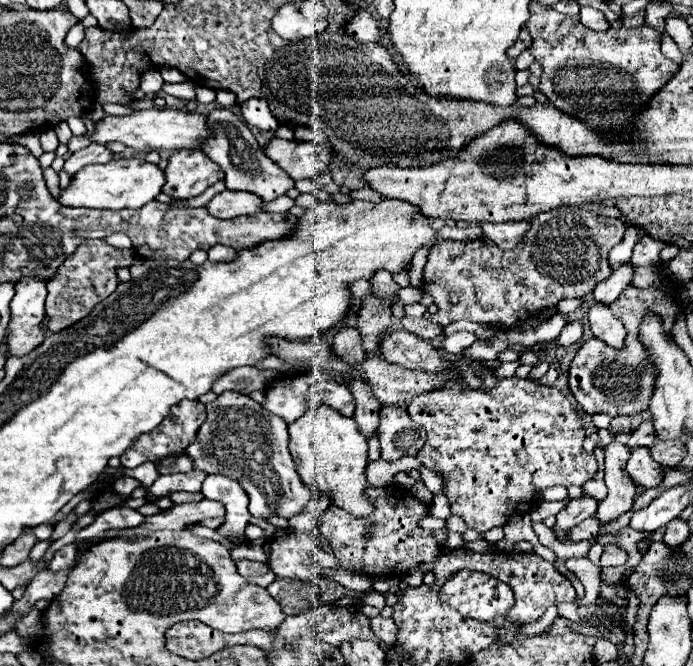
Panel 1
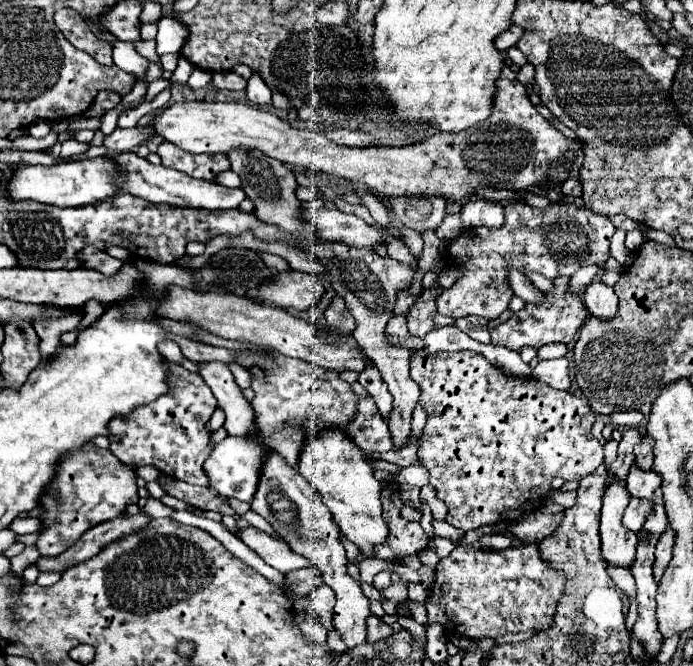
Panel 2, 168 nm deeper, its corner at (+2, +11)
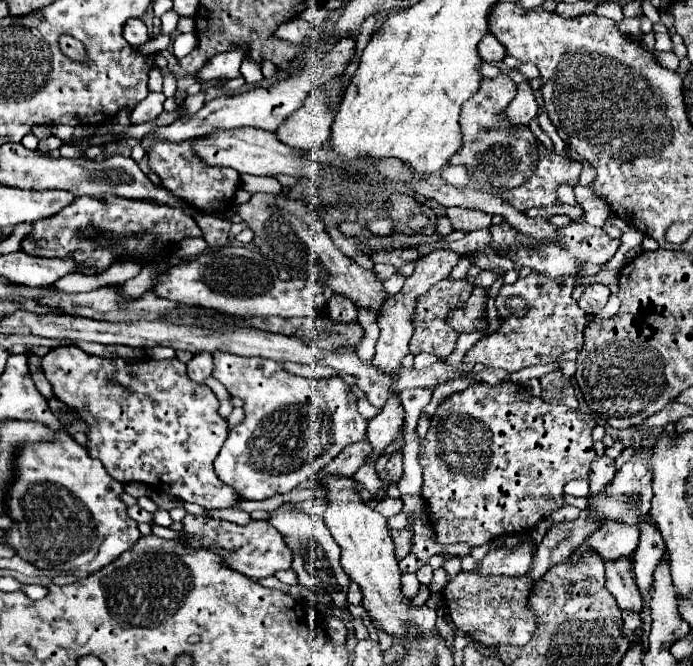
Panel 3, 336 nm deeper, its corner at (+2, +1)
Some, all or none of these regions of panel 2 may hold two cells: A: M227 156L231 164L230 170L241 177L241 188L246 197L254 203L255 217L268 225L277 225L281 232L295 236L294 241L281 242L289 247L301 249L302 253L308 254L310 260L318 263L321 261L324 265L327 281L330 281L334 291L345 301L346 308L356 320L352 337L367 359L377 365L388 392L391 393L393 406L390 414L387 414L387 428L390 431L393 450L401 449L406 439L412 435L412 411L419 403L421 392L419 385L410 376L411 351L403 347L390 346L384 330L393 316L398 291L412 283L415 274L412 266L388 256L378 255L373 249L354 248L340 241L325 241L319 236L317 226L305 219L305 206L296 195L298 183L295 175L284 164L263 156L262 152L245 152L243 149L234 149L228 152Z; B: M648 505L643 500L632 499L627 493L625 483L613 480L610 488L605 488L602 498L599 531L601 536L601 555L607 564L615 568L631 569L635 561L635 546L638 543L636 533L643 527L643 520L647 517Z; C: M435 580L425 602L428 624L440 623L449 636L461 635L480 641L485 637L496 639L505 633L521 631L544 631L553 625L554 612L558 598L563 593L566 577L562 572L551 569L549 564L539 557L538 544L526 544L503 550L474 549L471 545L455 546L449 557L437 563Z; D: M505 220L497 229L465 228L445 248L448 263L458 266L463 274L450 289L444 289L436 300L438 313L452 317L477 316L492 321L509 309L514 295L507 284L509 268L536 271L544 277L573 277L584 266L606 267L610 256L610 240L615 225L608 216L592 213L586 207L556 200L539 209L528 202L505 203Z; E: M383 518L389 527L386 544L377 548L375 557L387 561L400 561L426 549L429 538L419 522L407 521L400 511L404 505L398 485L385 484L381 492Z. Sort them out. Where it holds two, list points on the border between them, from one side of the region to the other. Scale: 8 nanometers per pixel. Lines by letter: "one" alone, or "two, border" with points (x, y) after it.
A: one
B: two, border (631, 498), (622, 510), (620, 522), (625, 528), (635, 534)
C: one
D: one
E: one

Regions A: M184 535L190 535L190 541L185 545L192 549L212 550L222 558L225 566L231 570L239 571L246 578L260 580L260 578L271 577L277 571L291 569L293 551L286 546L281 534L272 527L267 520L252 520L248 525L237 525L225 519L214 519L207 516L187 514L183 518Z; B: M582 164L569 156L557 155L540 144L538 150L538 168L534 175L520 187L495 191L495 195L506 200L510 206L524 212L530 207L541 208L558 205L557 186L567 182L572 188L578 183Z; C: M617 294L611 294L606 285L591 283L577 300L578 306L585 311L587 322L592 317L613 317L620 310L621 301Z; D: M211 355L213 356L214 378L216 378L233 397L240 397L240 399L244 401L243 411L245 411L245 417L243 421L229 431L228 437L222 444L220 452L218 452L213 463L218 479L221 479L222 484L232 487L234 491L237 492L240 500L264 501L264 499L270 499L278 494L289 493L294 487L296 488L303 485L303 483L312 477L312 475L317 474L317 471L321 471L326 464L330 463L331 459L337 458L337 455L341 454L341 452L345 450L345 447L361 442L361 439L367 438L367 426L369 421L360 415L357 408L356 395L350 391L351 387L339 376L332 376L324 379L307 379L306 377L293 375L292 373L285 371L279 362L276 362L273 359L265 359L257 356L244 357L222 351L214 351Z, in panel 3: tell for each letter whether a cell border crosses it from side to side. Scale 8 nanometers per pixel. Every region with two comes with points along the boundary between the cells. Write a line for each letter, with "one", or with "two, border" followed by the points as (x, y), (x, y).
A: one
B: one
C: two, border (611, 294), (598, 311), (587, 314)
D: one

